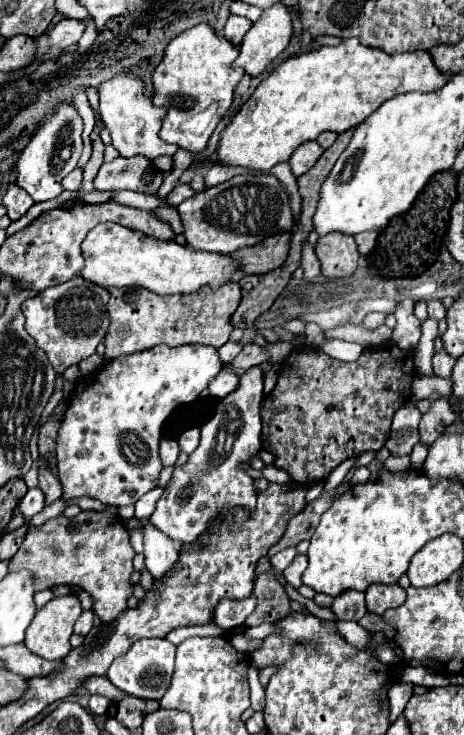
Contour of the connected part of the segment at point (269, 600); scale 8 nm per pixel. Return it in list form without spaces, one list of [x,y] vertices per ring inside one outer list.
[[[269,573],[259,575],[255,579],[253,593],[257,595],[257,607],[245,619],[247,627],[255,627],[259,623],[277,621],[277,619],[283,619],[283,617],[291,615],[289,597],[287,597],[283,585],[273,575],[269,575]]]

